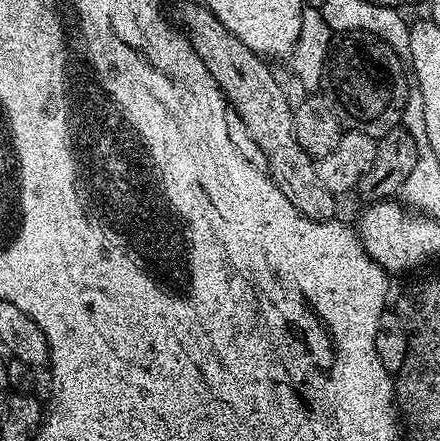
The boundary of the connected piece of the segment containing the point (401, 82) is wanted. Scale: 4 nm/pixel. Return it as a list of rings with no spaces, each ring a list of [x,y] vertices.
[[[349,31],[342,36],[343,39],[334,44],[327,52],[327,59],[323,62],[323,78],[321,80],[322,94],[331,102],[331,108],[337,113],[339,122],[343,124],[344,128],[348,131],[360,131],[365,133],[369,137],[373,137],[375,140],[382,139],[385,133],[389,133],[395,127],[400,126],[403,121],[403,110],[407,104],[407,96],[409,94],[409,86],[407,87],[407,79],[409,83],[409,75],[405,70],[404,60],[399,58],[397,53],[393,53],[393,49],[389,49],[389,45],[385,45],[385,41],[381,41],[381,37],[373,37],[373,33],[365,33],[364,31]]]

